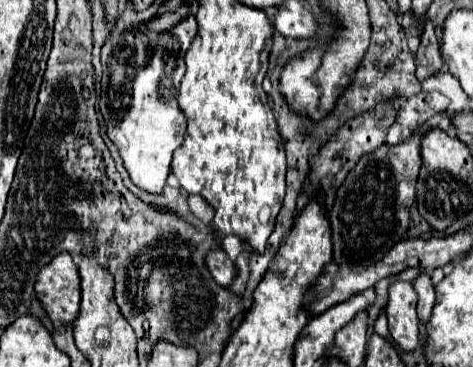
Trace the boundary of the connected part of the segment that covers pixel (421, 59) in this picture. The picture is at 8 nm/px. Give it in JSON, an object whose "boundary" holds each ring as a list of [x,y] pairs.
{"boundary":[[[427,21],[421,29],[421,43],[419,43],[419,49],[415,53],[415,63],[417,63],[417,79],[419,81],[437,73],[443,65],[439,43],[435,37],[435,27],[431,21]]]}

